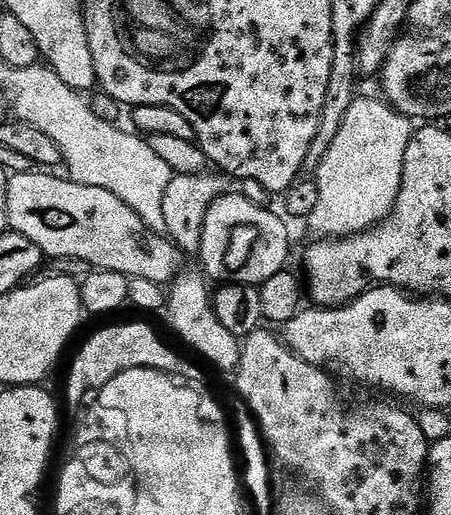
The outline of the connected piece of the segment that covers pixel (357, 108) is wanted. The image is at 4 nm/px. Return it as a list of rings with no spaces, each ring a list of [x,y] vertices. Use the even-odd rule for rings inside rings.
[[[357,98],[353,102],[353,106],[349,106],[349,114],[345,114],[345,122],[341,122],[341,130],[337,130],[337,138],[333,138],[333,146],[329,146],[329,150],[325,150],[325,158],[321,162],[321,166],[313,173],[313,179],[317,186],[317,206],[313,206],[310,216],[306,217],[305,224],[308,224],[319,238],[338,238],[341,236],[352,236],[358,232],[369,230],[375,224],[379,224],[393,210],[393,206],[397,202],[397,194],[401,190],[401,178],[403,177],[403,167],[405,166],[405,150],[409,150],[409,142],[411,141],[411,133],[413,131],[413,122],[408,116],[402,116],[400,112],[396,112],[390,104],[382,99],[363,100]]]

